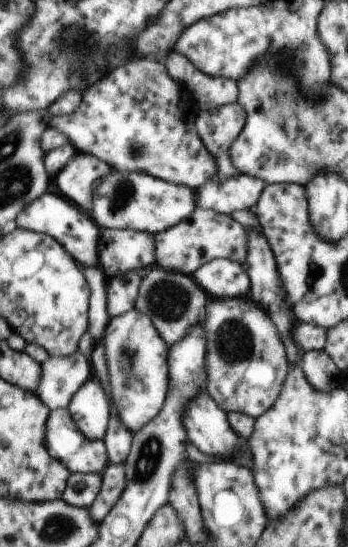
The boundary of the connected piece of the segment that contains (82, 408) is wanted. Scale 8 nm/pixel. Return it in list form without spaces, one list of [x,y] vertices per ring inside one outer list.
[[[92,375],[67,407],[79,431],[92,440],[103,440],[109,423],[109,401],[101,383]]]

